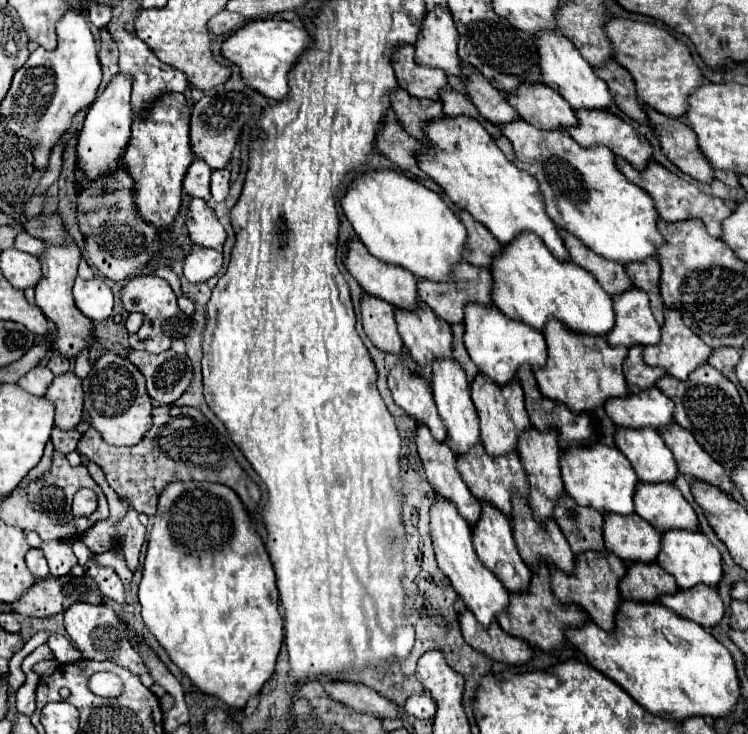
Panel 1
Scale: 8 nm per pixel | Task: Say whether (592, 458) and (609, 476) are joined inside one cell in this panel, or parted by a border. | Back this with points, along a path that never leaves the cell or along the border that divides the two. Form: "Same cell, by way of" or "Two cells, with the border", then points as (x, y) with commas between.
Same cell, by way of (595, 468)

